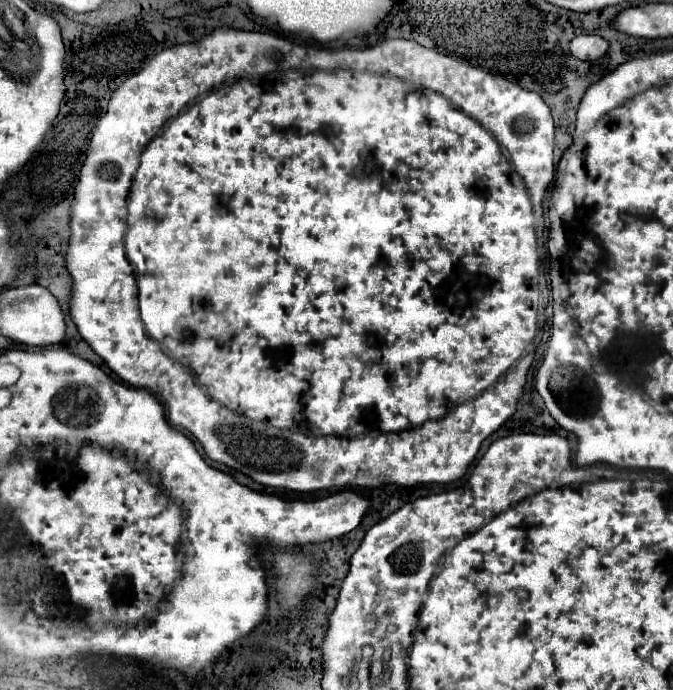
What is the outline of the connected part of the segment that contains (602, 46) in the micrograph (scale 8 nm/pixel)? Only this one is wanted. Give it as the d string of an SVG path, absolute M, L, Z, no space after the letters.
M576 36L570 42L570 54L578 60L590 60L600 58L608 50L608 42L600 36Z

